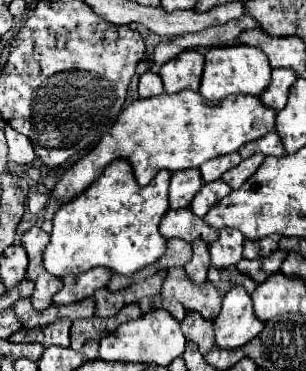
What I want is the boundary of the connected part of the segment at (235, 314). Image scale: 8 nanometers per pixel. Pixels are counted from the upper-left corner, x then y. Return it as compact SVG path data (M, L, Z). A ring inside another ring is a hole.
M236 285L224 295L222 311L214 319L214 339L220 349L238 349L254 339L264 323L254 317L250 295Z

